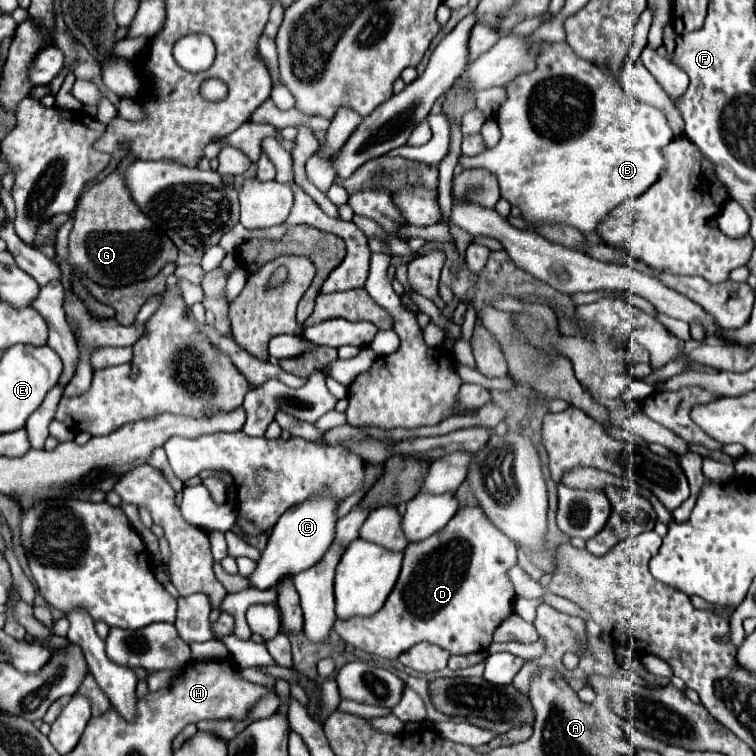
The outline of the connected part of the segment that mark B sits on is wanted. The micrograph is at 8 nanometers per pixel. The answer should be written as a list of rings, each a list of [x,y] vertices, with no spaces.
[[[563,42],[563,44],[543,44],[541,46],[541,52],[537,50],[537,66],[533,72],[525,72],[525,74],[519,74],[513,82],[509,82],[507,88],[507,100],[499,106],[497,110],[497,124],[501,128],[501,140],[497,146],[481,152],[479,156],[473,156],[473,158],[459,158],[463,168],[469,168],[469,166],[483,166],[487,168],[489,172],[493,172],[499,180],[499,186],[501,186],[501,198],[505,198],[511,206],[517,206],[523,214],[523,218],[529,222],[529,224],[567,224],[567,226],[573,226],[577,228],[581,234],[589,234],[589,232],[595,232],[597,226],[603,222],[603,218],[609,216],[609,212],[621,204],[623,200],[627,198],[637,198],[641,196],[661,174],[663,170],[663,156],[661,156],[661,148],[665,144],[669,144],[673,140],[673,132],[671,128],[667,126],[667,120],[665,120],[665,114],[653,106],[647,106],[639,100],[635,100],[633,96],[625,94],[621,90],[621,86],[617,82],[613,82],[609,78],[609,72],[591,64],[591,62],[585,62],[581,58],[577,58],[573,54],[573,50]]]

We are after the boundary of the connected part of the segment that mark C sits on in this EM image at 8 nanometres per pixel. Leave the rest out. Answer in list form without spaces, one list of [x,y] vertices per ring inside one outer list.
[[[311,498],[307,502],[301,502],[293,508],[289,508],[275,524],[275,528],[269,536],[267,548],[261,552],[261,558],[257,560],[255,572],[251,576],[247,576],[251,588],[267,590],[267,588],[279,584],[287,576],[299,574],[299,572],[315,566],[325,556],[325,550],[333,542],[335,508],[337,508],[337,502],[333,498]]]

